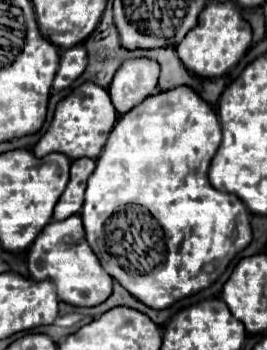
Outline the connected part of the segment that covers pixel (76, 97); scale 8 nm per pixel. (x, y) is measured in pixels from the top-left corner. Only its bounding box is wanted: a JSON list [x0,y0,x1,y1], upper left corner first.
[33,81,117,159]

